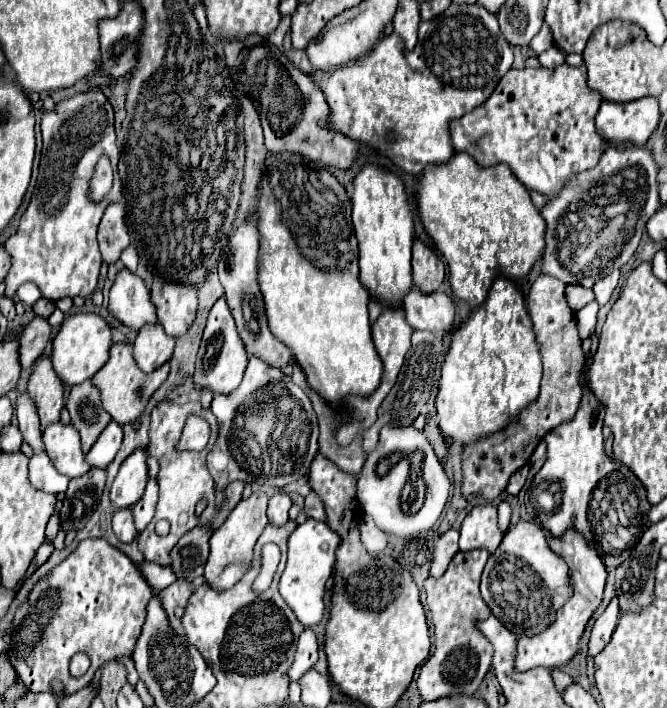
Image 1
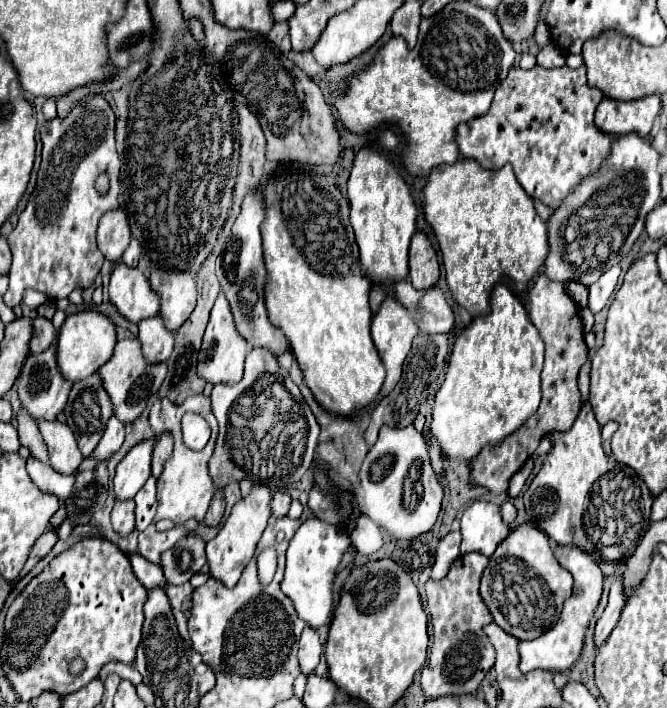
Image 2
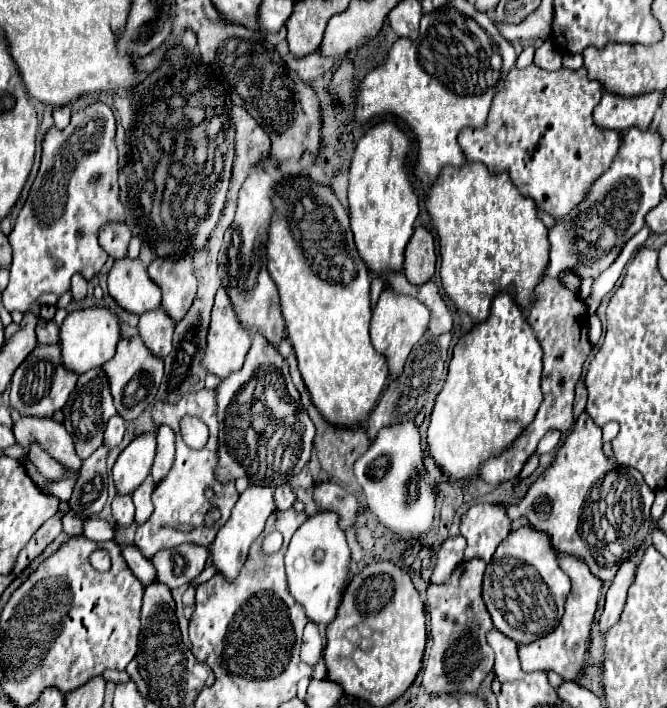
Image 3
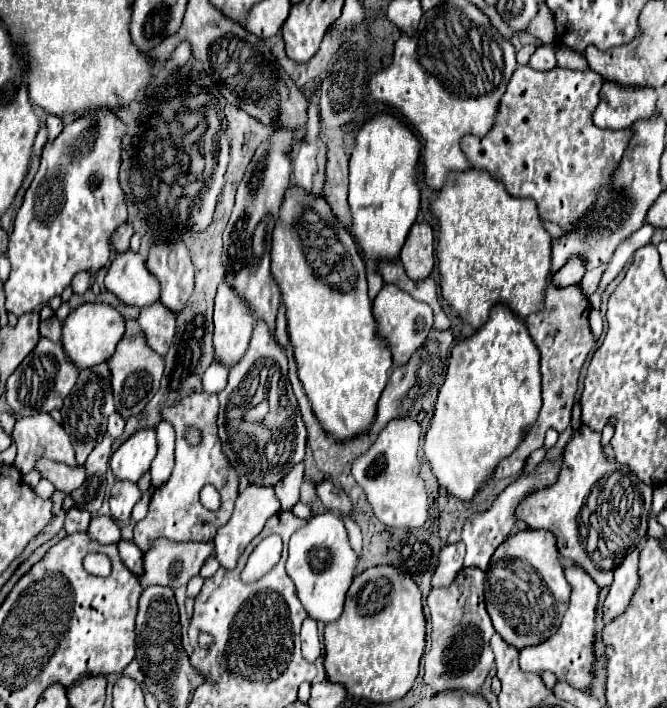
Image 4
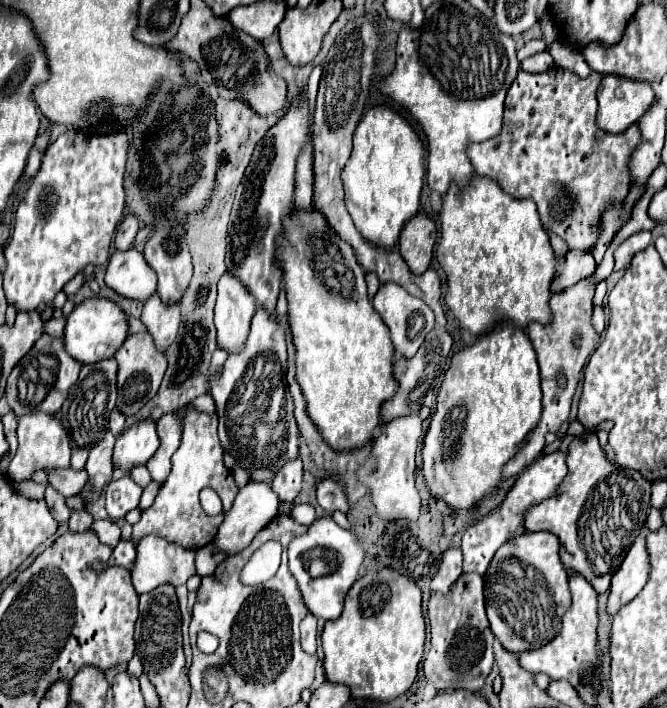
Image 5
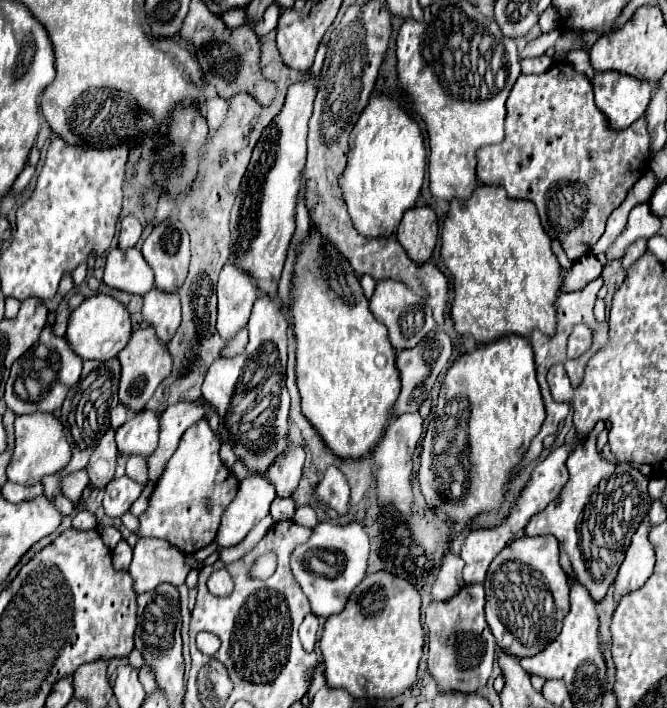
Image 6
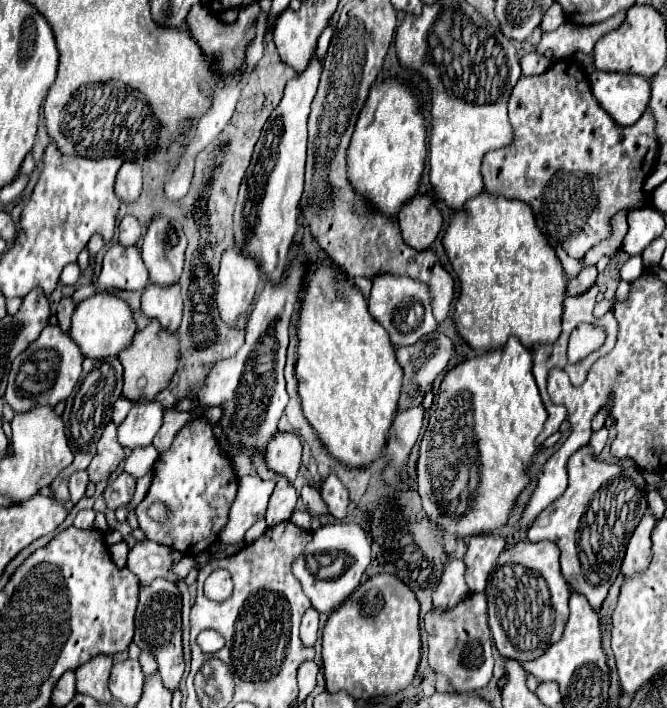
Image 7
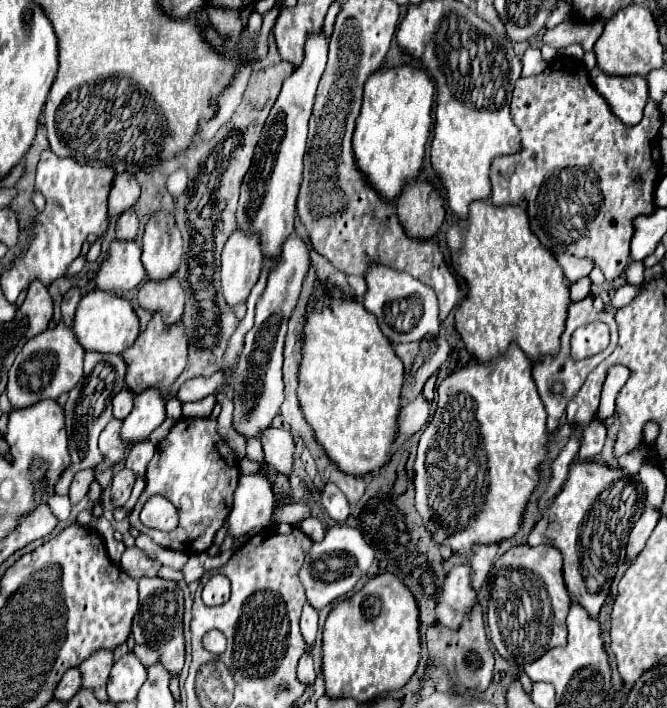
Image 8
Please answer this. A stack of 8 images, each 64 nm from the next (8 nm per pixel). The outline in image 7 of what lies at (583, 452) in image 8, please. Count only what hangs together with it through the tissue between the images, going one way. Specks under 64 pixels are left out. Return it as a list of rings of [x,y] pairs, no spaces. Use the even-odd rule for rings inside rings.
[[[602,428],[602,430],[598,430],[598,432],[592,434],[592,438],[590,438],[588,444],[590,444],[590,448],[592,448],[592,452],[594,452],[596,456],[602,452],[606,440],[608,440],[608,430],[606,430],[606,428]]]

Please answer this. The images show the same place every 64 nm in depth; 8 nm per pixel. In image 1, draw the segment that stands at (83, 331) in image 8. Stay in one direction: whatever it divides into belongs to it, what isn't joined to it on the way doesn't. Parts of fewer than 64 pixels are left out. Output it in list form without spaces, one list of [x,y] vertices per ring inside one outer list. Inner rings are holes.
[[[98,314],[68,316],[52,340],[50,358],[52,358],[52,366],[54,366],[56,376],[68,386],[82,384],[84,380],[90,380],[100,370],[100,366],[106,364],[110,344],[112,344],[110,326]]]

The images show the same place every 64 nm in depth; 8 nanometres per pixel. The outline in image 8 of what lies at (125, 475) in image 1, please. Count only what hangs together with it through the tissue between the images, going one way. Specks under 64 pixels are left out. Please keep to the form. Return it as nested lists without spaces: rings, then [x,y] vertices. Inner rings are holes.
[[[152,388],[148,392],[140,392],[134,398],[134,410],[122,422],[120,438],[126,444],[138,444],[150,438],[150,434],[164,422],[166,418],[166,402],[164,396]]]

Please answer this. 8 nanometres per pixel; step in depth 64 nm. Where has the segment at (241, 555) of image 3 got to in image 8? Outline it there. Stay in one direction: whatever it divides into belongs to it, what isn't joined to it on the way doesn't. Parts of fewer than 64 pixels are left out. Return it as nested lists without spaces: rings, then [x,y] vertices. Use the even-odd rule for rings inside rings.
[[[262,474],[240,476],[234,506],[228,516],[228,534],[234,538],[244,536],[254,526],[270,520],[274,508],[274,494],[270,482]]]

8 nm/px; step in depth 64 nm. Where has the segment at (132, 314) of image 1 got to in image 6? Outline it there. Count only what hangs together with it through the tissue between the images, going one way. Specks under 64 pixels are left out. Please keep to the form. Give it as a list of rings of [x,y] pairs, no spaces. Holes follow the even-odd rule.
[[[112,248],[106,252],[104,284],[128,294],[144,296],[154,288],[154,272],[148,268],[148,262],[138,248]]]

